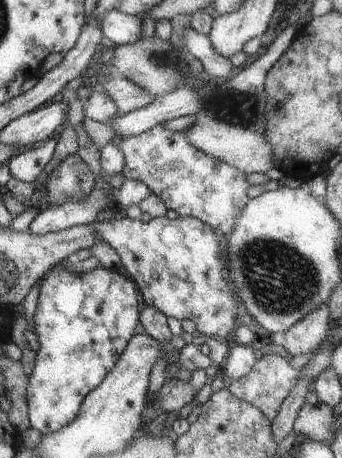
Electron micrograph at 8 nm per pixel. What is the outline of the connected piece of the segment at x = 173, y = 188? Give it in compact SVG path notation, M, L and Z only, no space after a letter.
M162 124L148 129L138 136L114 137L115 144L123 154L125 165L121 172L126 180L142 181L157 197L160 197L168 209L174 209L181 217L194 217L208 224L210 228L216 229L223 237L228 236L237 223L238 215L248 205L249 198L246 189L250 186L246 182L246 173L228 164L221 163L214 156L206 155L201 149L193 147L189 143L185 131L173 132L165 129Z

